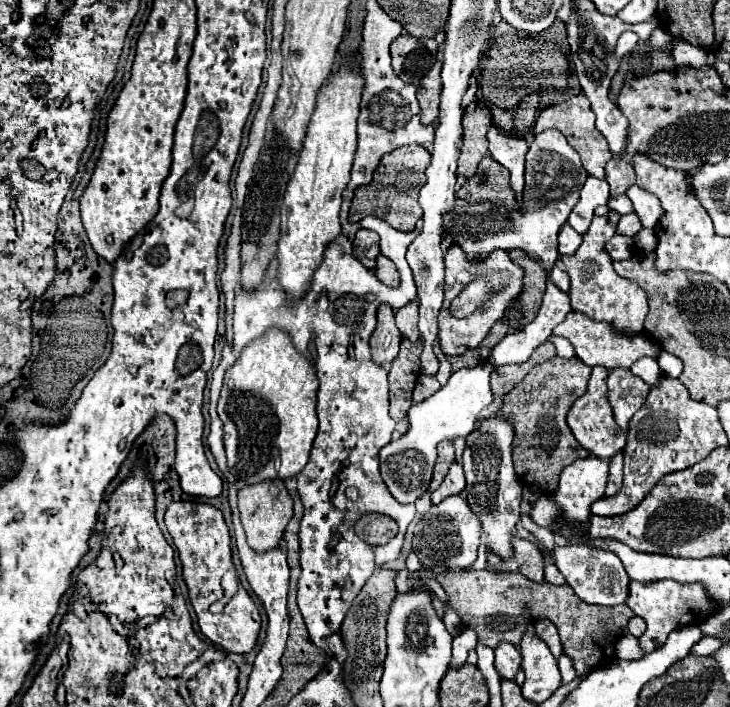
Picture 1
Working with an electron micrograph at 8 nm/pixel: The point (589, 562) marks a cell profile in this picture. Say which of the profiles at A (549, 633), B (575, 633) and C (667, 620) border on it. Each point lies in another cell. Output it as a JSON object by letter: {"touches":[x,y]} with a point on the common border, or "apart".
{"A":"apart","B":{"touches":[588,602]},"C":{"touches":[628,592]}}

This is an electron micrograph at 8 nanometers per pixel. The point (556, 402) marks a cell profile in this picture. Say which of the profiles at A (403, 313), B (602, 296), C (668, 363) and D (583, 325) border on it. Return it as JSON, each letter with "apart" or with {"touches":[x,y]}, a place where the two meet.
{"A":"apart","B":"apart","C":"apart","D":{"touches":[583,361]}}

